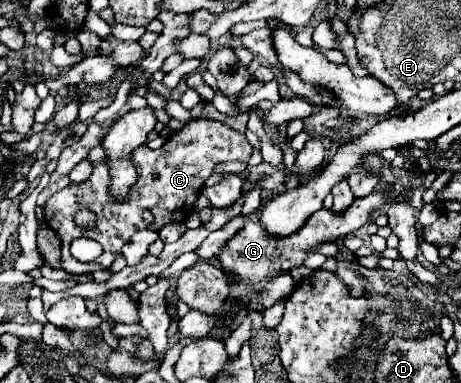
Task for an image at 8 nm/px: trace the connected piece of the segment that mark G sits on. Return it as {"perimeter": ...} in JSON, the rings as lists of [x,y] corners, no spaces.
{"perimeter":[[[375,190],[369,196],[355,198],[353,204],[345,212],[335,214],[331,208],[321,208],[313,216],[309,216],[309,220],[293,236],[285,236],[285,238],[271,236],[259,222],[245,224],[245,228],[241,228],[241,232],[237,232],[237,236],[229,240],[229,244],[223,248],[219,262],[223,270],[227,270],[231,276],[239,280],[249,280],[249,282],[271,280],[279,272],[287,272],[295,266],[301,266],[311,250],[317,250],[323,244],[337,242],[345,238],[347,234],[357,232],[363,224],[369,222],[371,214],[385,204],[387,204],[387,198],[383,198],[383,192]]]}

